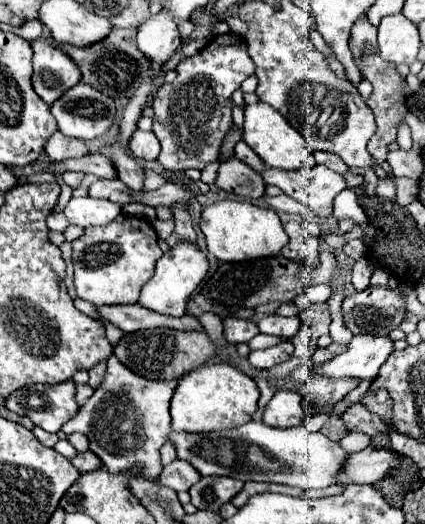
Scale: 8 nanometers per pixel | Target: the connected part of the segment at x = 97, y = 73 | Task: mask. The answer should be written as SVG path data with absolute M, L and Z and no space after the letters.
M114 27L112 33L106 39L90 45L88 49L78 49L78 47L72 47L72 45L60 45L52 37L40 37L40 39L62 47L70 55L70 59L80 67L82 81L92 85L100 93L104 93L108 97L114 97L114 99L128 99L128 97L132 97L134 91L144 81L144 77L148 79L154 73L152 71L152 61L136 47L136 29Z

